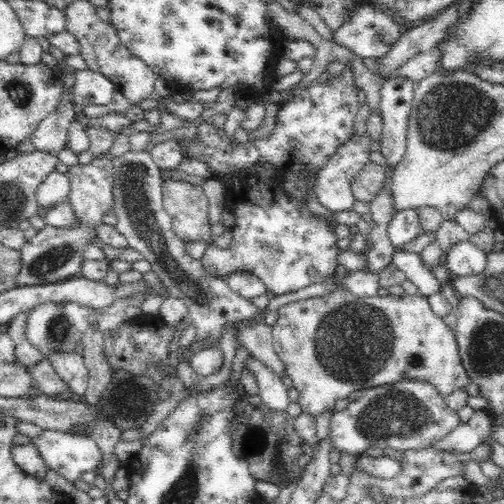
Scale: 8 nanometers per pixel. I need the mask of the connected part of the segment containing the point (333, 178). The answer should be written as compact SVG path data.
M366 136L347 140L327 160L316 175L313 193L320 206L330 212L346 212L354 206L352 179L369 161L370 139Z

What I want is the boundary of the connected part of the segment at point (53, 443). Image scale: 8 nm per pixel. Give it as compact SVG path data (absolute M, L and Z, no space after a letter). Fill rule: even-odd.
M44 430L31 438L31 443L48 470L70 482L94 470L102 460L100 449L89 434Z

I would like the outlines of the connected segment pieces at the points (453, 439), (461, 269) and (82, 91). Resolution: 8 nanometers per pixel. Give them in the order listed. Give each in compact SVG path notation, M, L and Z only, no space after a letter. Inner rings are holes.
M478 410L468 423L458 424L452 429L452 432L449 432L433 446L440 450L450 448L473 454L475 448L479 444L483 444L492 426L493 420L488 417L488 413L484 410Z
M468 240L457 242L447 250L447 265L458 276L478 274L486 266L486 252Z
M75 69L72 97L78 104L108 104L114 96L114 85L100 72Z

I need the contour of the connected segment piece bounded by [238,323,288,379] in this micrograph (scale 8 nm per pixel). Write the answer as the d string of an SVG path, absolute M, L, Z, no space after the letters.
M263 324L248 326L240 330L238 344L248 348L251 356L260 361L266 369L270 369L276 377L287 377L284 362L273 346L272 328Z

